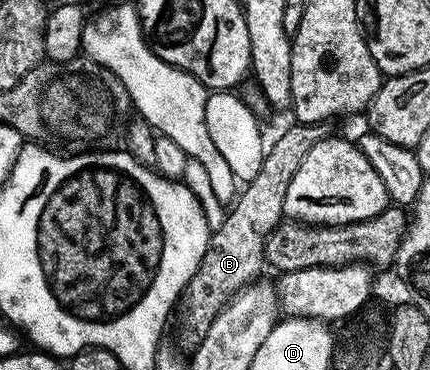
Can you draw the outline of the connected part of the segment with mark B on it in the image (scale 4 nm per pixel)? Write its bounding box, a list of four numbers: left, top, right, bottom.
[175,122,330,353]

